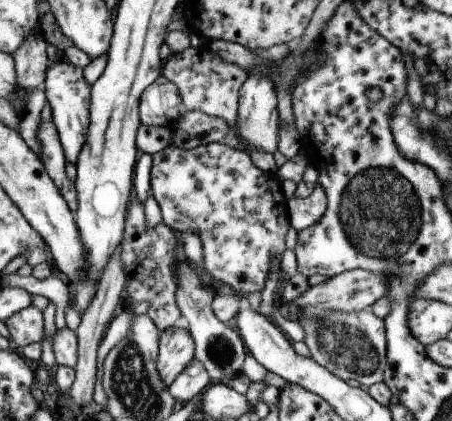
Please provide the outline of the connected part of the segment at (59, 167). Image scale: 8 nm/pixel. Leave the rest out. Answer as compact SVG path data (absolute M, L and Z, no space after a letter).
M53 120L41 121L38 127L38 141L40 141L40 159L46 167L48 175L66 200L70 211L76 215L77 189L75 182L70 180L65 172L66 155Z

